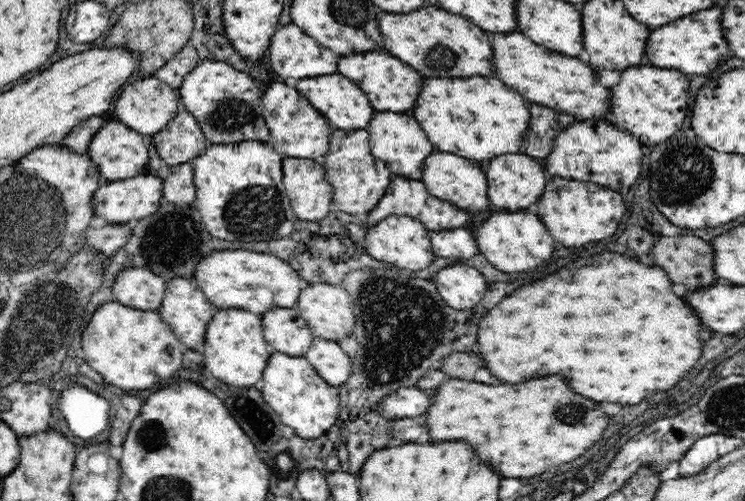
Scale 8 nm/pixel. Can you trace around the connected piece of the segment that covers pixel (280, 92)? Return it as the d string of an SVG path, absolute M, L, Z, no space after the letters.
M272 82L268 88L262 89L261 114L265 118L269 130L269 142L282 152L283 156L293 159L321 160L327 154L330 146L330 126L328 122L316 112L312 104L296 92L296 88L288 88L280 82Z

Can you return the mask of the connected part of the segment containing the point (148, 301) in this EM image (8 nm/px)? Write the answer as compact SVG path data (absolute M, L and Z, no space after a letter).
M124 267L113 280L116 301L128 307L157 311L164 297L167 280L144 267Z

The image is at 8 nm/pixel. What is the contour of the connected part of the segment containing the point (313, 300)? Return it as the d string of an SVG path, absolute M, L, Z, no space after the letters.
M324 281L304 286L296 308L314 337L339 343L352 334L355 314L349 295L341 287Z

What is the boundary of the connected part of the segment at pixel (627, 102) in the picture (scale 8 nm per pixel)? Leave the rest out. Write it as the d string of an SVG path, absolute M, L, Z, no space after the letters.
M628 68L620 74L618 84L612 86L610 92L610 110L616 124L636 136L641 146L666 143L680 130L688 108L688 78L680 72L664 68Z

